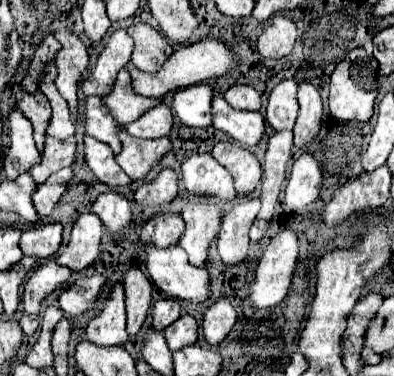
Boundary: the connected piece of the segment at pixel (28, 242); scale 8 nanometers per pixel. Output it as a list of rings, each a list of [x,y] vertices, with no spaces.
[[[36,224],[22,230],[20,248],[24,254],[36,258],[50,258],[58,252],[62,242],[62,224]]]

